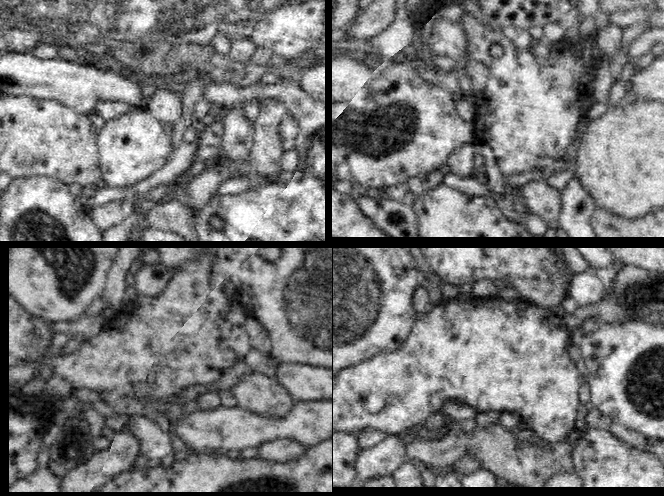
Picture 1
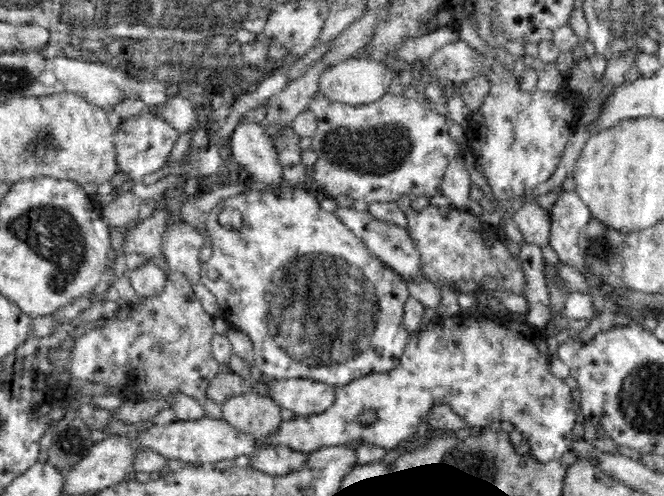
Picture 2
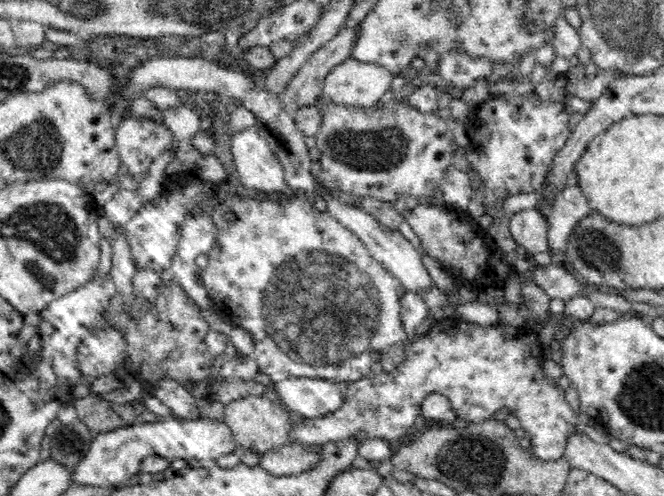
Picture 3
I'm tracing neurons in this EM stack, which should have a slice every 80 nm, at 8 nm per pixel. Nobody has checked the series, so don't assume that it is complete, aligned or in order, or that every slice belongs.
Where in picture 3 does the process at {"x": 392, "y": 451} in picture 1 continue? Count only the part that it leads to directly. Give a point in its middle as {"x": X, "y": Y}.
{"x": 356, "y": 486}

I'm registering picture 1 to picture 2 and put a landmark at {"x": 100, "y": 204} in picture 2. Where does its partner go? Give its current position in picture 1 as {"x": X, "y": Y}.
{"x": 87, "y": 205}

